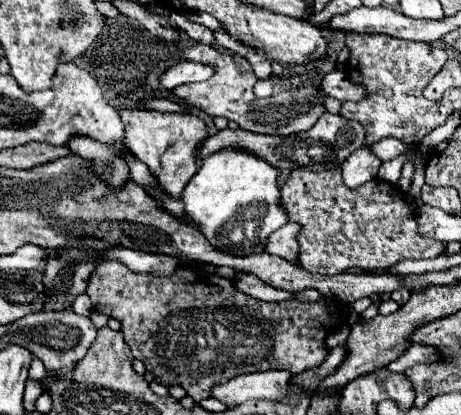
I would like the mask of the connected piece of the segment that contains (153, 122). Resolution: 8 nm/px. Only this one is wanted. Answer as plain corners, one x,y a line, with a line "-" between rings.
140,108
120,110
120,118
124,124
124,144
132,148
136,158
148,164
150,172
156,176
156,180
160,180
160,188
164,188
168,196
180,198
184,186
198,170
196,148
208,136
204,122
192,114
148,112

